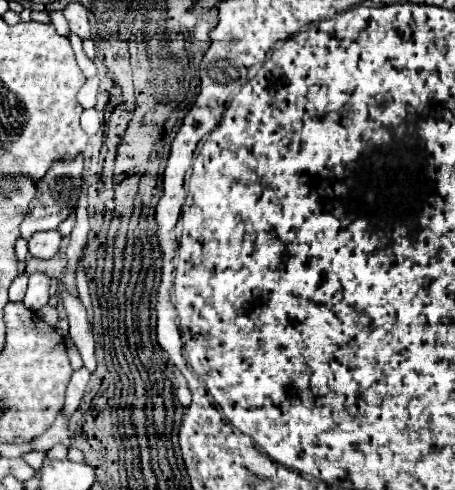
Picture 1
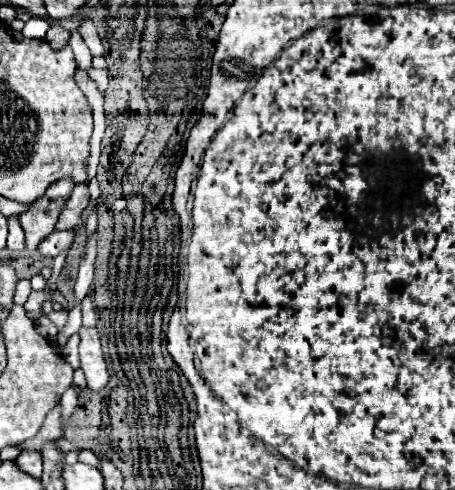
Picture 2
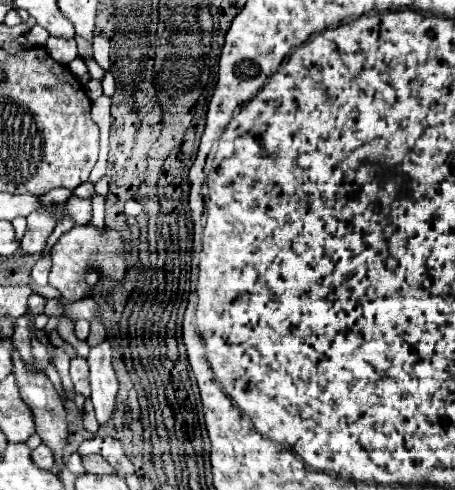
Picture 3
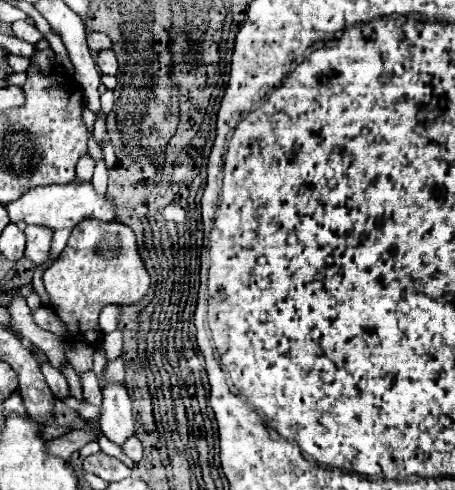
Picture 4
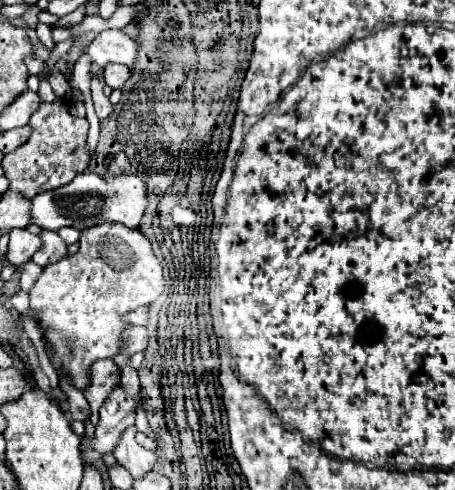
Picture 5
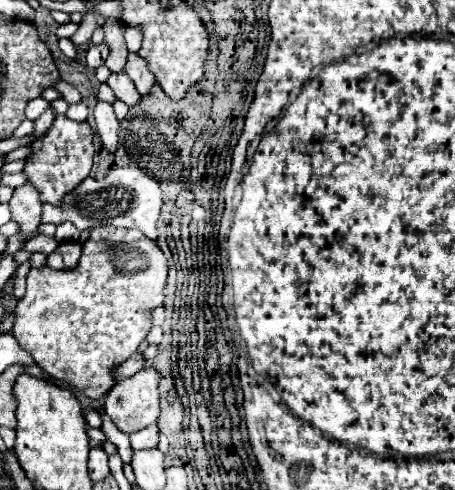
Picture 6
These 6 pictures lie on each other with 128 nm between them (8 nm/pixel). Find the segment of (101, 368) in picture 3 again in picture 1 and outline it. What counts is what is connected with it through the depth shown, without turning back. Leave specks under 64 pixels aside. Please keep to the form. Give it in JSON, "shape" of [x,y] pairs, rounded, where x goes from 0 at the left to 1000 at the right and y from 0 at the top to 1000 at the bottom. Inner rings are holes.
{"shape":[[[127,576],[127,600],[136,604],[149,657],[154,657],[154,686],[180,727],[185,751],[202,763],[211,755],[211,727],[207,727],[207,686],[202,686],[202,665],[193,657],[189,629],[180,624],[176,608],[163,608],[158,600],[145,596],[141,580]]]}

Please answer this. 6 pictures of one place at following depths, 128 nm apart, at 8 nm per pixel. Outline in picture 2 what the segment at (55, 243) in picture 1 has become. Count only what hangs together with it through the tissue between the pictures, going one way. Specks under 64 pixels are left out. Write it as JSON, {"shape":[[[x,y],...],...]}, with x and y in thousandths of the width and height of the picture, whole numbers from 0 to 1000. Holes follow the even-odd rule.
{"shape":[[[145,469],[145,473],[114,473],[105,486],[97,486],[84,502],[88,518],[105,522],[105,527],[123,527],[132,514],[149,510],[163,494],[163,469]]]}

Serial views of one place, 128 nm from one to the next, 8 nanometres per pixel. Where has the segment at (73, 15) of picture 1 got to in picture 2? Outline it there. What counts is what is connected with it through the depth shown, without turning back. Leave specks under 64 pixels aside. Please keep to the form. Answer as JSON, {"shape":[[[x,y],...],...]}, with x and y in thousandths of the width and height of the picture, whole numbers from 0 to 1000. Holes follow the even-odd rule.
{"shape":[[[180,41],[176,45],[176,69],[180,69],[185,86],[193,90],[193,98],[202,102],[207,114],[229,114],[229,94],[224,94],[224,82],[220,82],[202,41]]]}

